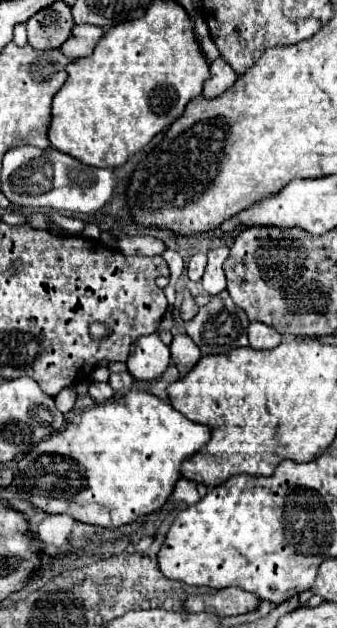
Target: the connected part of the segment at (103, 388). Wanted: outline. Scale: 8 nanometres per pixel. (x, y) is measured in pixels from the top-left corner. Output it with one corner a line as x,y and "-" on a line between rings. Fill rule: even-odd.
96,381
90,385
88,393
96,403
106,403
108,399
114,397
114,391
112,391
112,387
108,383
96,383

